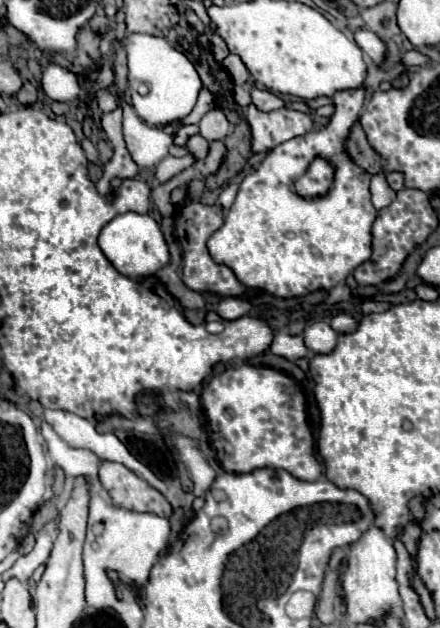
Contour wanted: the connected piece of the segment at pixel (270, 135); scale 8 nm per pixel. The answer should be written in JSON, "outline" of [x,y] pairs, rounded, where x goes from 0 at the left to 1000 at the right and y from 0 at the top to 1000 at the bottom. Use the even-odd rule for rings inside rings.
{"outline":[[[566,164],[557,170],[557,189],[570,202],[575,244],[607,244],[666,218],[711,209],[711,189],[702,183],[652,170],[602,180]]]}

